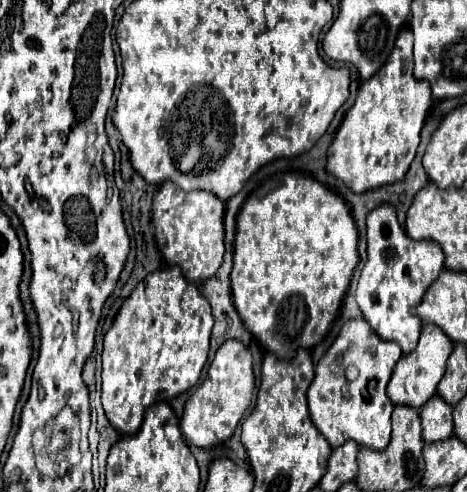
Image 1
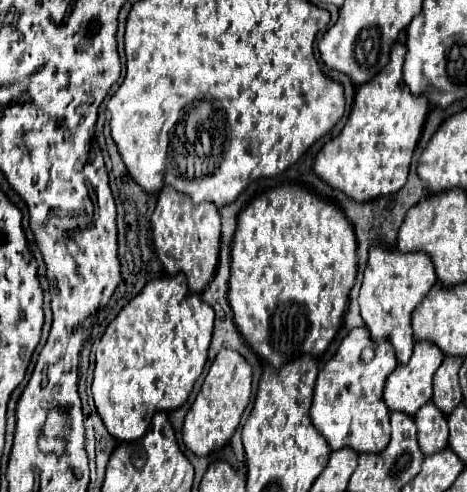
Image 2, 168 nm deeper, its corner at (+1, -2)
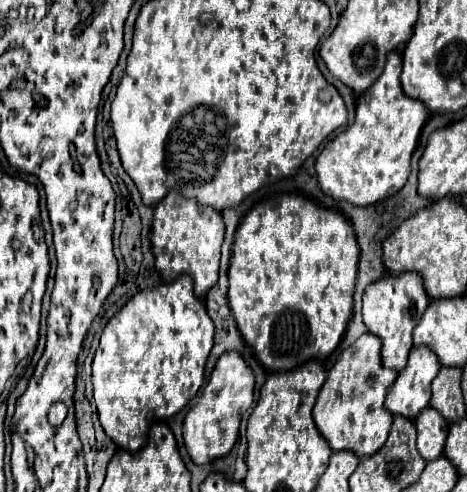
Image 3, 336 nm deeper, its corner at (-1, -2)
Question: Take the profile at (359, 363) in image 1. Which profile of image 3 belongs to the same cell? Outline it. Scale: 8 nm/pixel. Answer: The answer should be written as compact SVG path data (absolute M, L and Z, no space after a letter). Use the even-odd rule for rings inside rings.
M362 334L338 356L336 364L328 370L314 406L314 422L334 452L350 450L362 458L376 454L384 446L392 426L392 414L384 408L384 396L396 374L396 370L382 368L380 338L374 334Z

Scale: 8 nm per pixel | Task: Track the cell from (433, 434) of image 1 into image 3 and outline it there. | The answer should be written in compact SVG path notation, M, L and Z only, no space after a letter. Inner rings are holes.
M424 408L416 418L416 430L420 456L426 462L440 458L448 436L448 422L434 408Z

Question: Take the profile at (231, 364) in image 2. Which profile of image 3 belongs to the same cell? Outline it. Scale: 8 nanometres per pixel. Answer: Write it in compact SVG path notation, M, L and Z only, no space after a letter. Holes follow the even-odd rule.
M226 352L218 358L208 386L204 388L198 404L184 418L184 444L194 464L202 466L216 458L226 456L238 438L242 414L254 400L254 374L238 352Z

